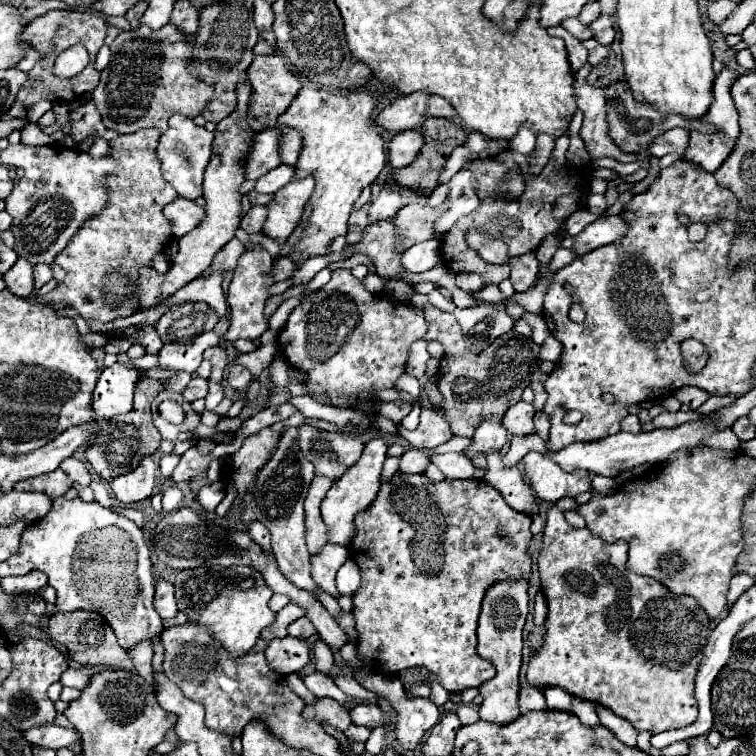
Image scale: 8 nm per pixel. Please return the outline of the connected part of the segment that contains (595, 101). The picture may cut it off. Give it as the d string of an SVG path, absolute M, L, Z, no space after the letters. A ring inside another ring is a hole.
M584 68L576 72L576 82L574 82L574 96L578 102L578 110L584 114L584 122L580 128L580 136L584 140L584 146L592 158L616 158L622 163L635 161L648 161L646 154L640 156L630 156L620 152L612 140L608 138L608 126L606 126L606 100L604 100L604 90L594 88L586 82L584 78Z

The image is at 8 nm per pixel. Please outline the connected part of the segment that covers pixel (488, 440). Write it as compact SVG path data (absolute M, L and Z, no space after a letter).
M486 420L476 428L476 434L472 438L472 444L464 450L468 458L474 458L478 454L486 454L492 450L500 450L508 440L508 432L502 424L494 420Z

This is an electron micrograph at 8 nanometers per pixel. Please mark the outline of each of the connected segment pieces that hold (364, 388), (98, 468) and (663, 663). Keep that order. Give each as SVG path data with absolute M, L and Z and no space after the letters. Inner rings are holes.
M334 270L334 272L332 272L332 280L330 280L322 290L318 290L316 294L308 294L308 296L290 312L288 322L286 322L284 328L280 330L280 346L282 346L282 350L284 350L284 356L286 356L288 364L290 364L292 368L300 370L300 372L306 376L304 392L306 392L308 396L320 394L320 396L328 398L332 406L338 406L338 408L344 408L344 410L346 410L346 408L354 408L354 406L358 406L358 404L368 402L368 400L370 400L368 396L370 396L372 392L376 392L376 390L394 388L396 378L398 378L398 376L404 372L404 368L406 368L410 344L416 342L416 340L420 340L420 338L424 338L426 326L428 326L428 324L426 324L424 316L422 316L422 314L416 314L416 310L414 310L410 304L398 302L398 300L394 300L390 294L370 294L370 292L364 288L364 284L350 274L350 270Z
M178 371L169 378L167 383L154 378L142 378L136 384L132 410L120 422L116 422L116 418L114 420L100 420L100 432L96 434L96 440L92 440L92 444L84 452L84 456L90 462L96 476L100 476L102 480L114 480L116 476L122 476L124 472L130 472L132 468L136 468L136 464L142 460L142 456L152 456L158 450L162 436L152 422L150 404L154 402L154 398L162 390L182 393L191 379L191 374L184 371Z
M552 506L548 510L548 518L546 518L546 526L544 526L544 546L540 550L540 556L538 556L538 572L540 572L540 580L542 580L542 590L544 590L544 596L546 596L546 604L548 604L548 618L546 618L546 634L544 634L544 644L542 648L538 650L536 656L532 656L530 664L528 664L528 682L536 688L542 688L542 686L558 686L558 688L564 688L566 692L570 692L572 696L578 696L578 698L584 698L584 700L590 700L590 702L596 702L596 704L602 704L606 708L610 708L612 712L616 712L618 716L626 718L638 732L652 732L652 734L658 734L658 732L664 732L664 730L672 730L672 728L682 728L682 726L688 726L696 720L698 716L698 706L696 706L696 700L694 700L694 676L700 668L700 660L702 660L702 650L708 642L708 636L710 636L710 618L706 616L706 612L696 604L694 598L690 596L676 596L672 594L668 588L664 588L660 582L652 580L652 578L646 578L646 576L638 576L638 574L632 574L628 568L626 568L626 560L628 560L628 542L620 540L620 542L614 542L614 544L606 544L604 540L600 540L598 536L594 536L592 532L588 532L586 528L582 530L576 530L572 526L566 524L564 520L564 514ZM670 618L676 618L674 622L676 624L670 624L666 626L666 630L672 630L668 636L662 634L658 630L658 620L660 624L664 624L664 620Z

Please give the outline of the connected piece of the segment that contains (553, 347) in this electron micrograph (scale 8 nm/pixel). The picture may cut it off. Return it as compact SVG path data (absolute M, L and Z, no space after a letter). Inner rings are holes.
M548 336L548 338L544 340L544 344L542 344L540 358L542 358L542 360L548 360L548 362L554 364L554 362L558 362L560 354L562 354L562 344L560 344L554 336Z

